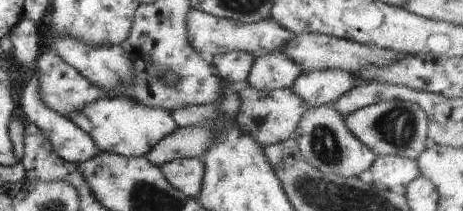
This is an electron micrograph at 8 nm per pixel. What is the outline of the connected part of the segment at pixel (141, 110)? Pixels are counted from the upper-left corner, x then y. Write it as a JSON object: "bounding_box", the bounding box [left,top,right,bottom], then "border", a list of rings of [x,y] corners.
{"bounding_box":[68,95,178,158],"border":[[[106,95],[70,114],[68,119],[85,131],[102,152],[129,158],[145,156],[162,138],[178,128],[167,110],[142,106],[130,98]]]}

